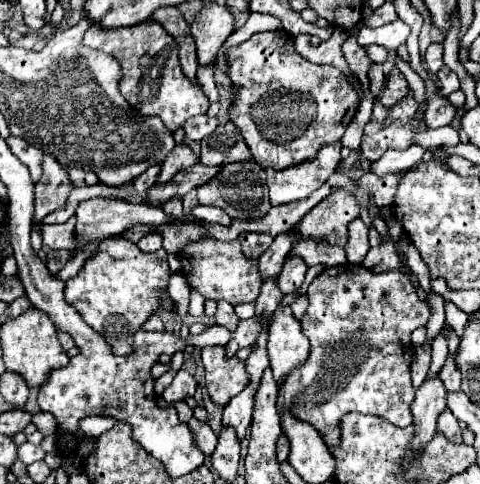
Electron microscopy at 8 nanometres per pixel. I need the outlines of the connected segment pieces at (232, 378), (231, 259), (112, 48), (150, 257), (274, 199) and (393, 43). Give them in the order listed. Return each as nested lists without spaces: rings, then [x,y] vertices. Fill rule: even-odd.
[[[204,346],[200,352],[204,364],[204,376],[206,376],[206,390],[212,402],[218,406],[226,406],[230,398],[240,394],[248,384],[248,372],[244,372],[244,362],[238,360],[236,354],[232,358],[224,358],[224,354],[226,354],[226,346]]]
[[[200,240],[188,244],[182,252],[182,274],[186,276],[188,284],[196,288],[204,298],[210,300],[226,300],[232,306],[242,302],[254,302],[260,294],[262,278],[258,270],[258,260],[244,258],[240,250],[240,242],[216,242],[216,240]]]
[[[140,22],[140,26],[124,26],[116,30],[90,26],[84,34],[84,44],[112,54],[122,64],[124,76],[120,80],[120,92],[124,98],[142,114],[160,116],[170,132],[182,126],[190,116],[208,112],[208,96],[198,82],[184,76],[178,60],[178,44],[158,22]]]
[[[116,234],[102,240],[82,270],[66,282],[64,298],[80,312],[88,326],[104,336],[112,354],[132,354],[134,334],[162,308],[162,296],[172,276],[166,255],[162,248],[152,254],[142,252],[134,242]]]
[[[334,142],[324,146],[324,150],[320,150],[312,162],[302,162],[280,172],[266,170],[270,204],[278,206],[296,202],[312,194],[316,188],[320,188],[322,182],[328,180],[330,174],[340,164],[340,148],[342,144]]]
[[[394,20],[386,26],[380,28],[362,28],[358,32],[358,44],[360,46],[368,46],[368,44],[380,44],[384,46],[388,52],[396,52],[402,44],[406,44],[410,36],[408,26],[404,26],[402,20]]]

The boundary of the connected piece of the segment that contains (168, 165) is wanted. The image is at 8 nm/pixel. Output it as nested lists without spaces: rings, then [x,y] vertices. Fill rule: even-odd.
[[[176,144],[176,148],[168,154],[168,158],[164,160],[162,164],[162,170],[160,170],[160,176],[158,176],[158,182],[168,182],[172,180],[172,176],[188,166],[194,166],[198,164],[198,156],[194,154],[194,150],[188,146],[188,144]]]

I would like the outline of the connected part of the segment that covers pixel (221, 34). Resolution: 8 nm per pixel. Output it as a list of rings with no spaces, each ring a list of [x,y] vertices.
[[[206,4],[192,24],[192,38],[196,42],[198,64],[216,66],[216,54],[224,40],[234,30],[234,16],[226,6]]]

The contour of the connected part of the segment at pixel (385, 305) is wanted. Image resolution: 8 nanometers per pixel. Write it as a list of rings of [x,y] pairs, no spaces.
[[[344,264],[336,268],[326,268],[308,286],[310,306],[302,318],[302,330],[310,340],[310,358],[298,366],[278,392],[278,412],[292,414],[314,426],[324,444],[340,444],[340,418],[348,412],[386,416],[394,426],[412,424],[412,380],[410,364],[414,360],[414,346],[410,334],[428,322],[430,308],[416,296],[416,288],[404,272],[392,270],[376,274],[364,266]]]

